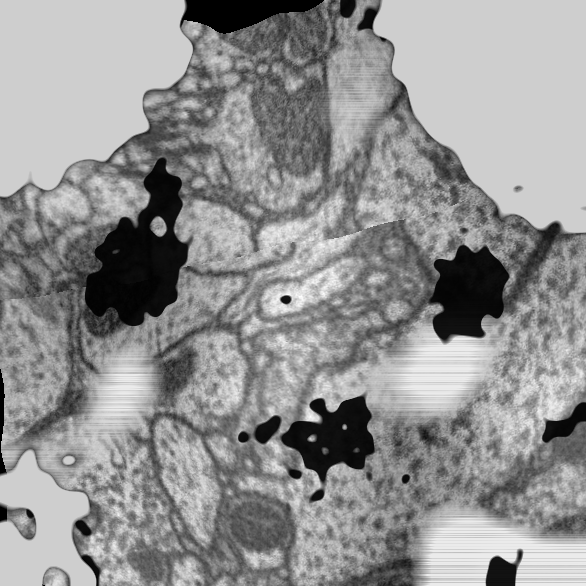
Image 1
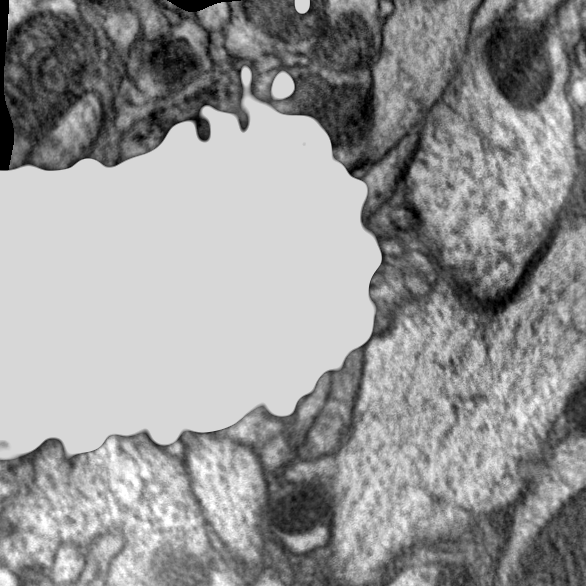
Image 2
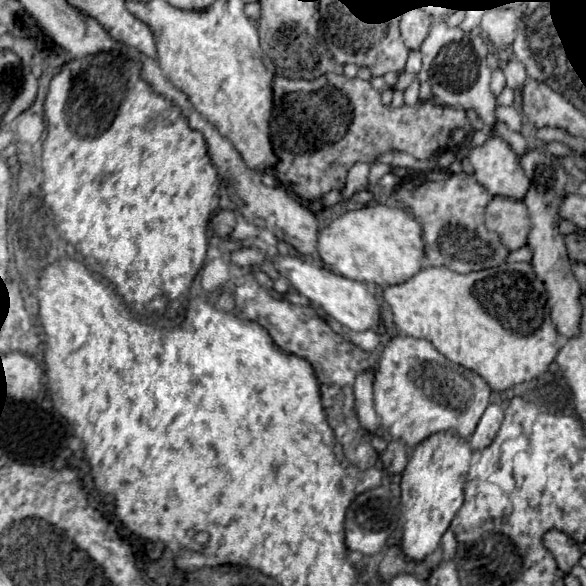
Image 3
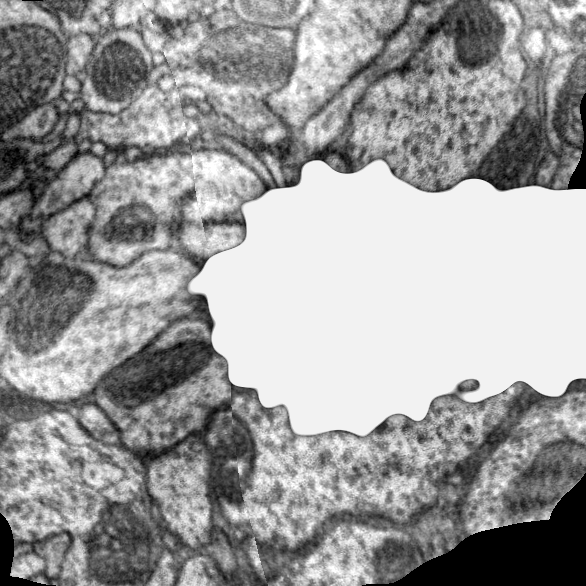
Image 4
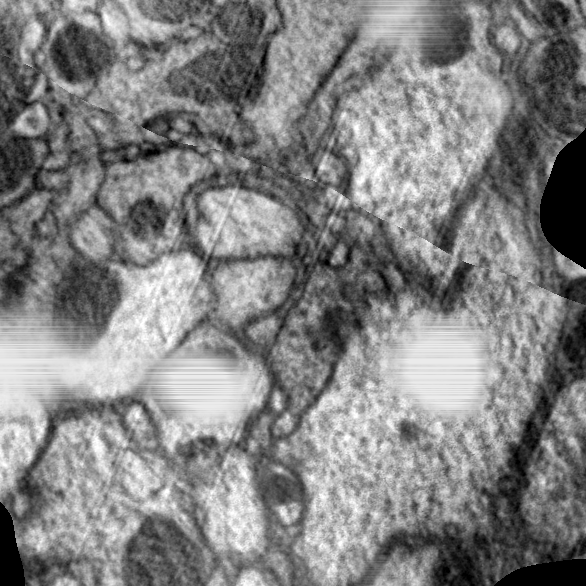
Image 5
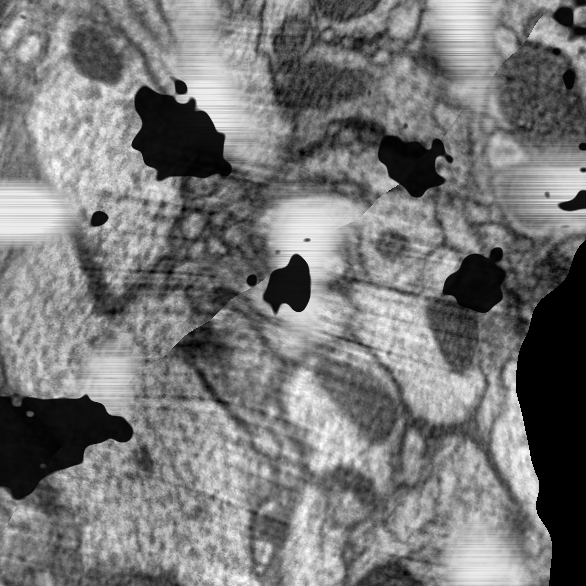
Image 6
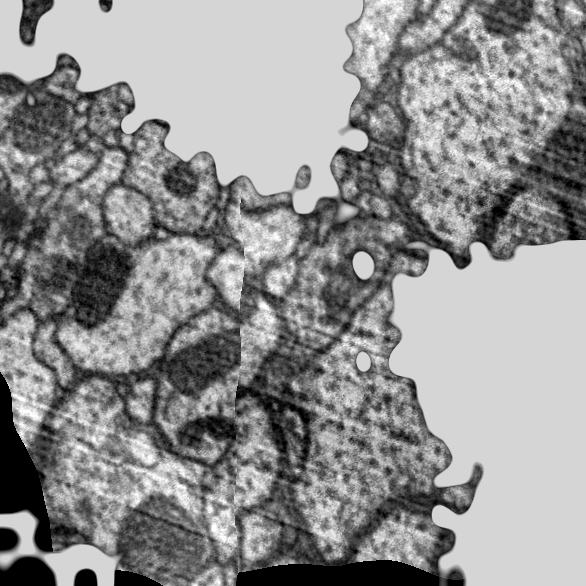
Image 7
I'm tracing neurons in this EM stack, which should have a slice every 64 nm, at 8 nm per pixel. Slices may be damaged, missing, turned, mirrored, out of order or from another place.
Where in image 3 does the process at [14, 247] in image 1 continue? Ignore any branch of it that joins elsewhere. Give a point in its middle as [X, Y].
[580, 249]

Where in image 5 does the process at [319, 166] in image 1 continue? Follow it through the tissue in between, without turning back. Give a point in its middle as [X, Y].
[216, 82]

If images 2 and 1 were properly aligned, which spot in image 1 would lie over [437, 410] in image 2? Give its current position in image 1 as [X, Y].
[403, 444]

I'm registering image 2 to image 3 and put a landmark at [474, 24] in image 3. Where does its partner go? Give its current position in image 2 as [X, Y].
[147, 24]

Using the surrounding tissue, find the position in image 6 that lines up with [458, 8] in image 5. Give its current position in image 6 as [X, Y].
[78, 18]

